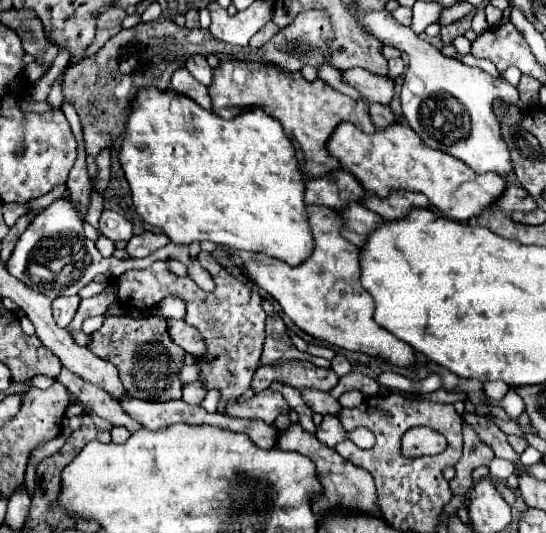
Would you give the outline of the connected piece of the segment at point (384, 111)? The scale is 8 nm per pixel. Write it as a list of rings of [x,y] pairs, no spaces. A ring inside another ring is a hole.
[[[370,104],[370,116],[372,116],[372,122],[378,130],[386,130],[388,126],[396,124],[396,122],[402,122],[402,118],[398,118],[392,108],[386,108],[382,104]]]

